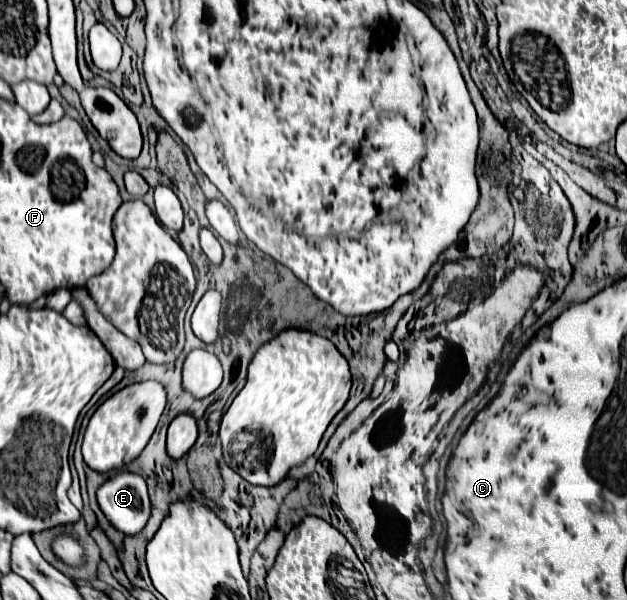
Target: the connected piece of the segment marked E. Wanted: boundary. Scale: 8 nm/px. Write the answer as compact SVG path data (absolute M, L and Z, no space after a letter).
M123 471L97 489L97 501L111 525L123 535L137 535L149 519L151 503L141 475Z

